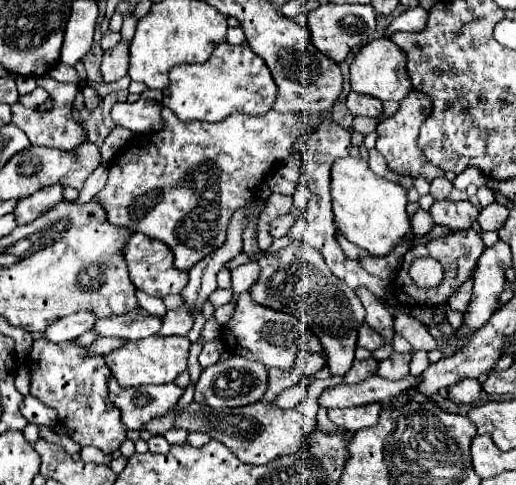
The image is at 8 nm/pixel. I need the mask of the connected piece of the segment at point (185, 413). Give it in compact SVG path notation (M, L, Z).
M331 376L327 380L315 380L305 396L305 400L291 408L283 410L271 402L257 402L251 406L231 408L231 410L215 410L211 406L191 402L187 408L173 406L163 416L149 420L141 430L149 430L153 436L165 434L167 430L187 430L187 432L205 432L211 438L223 442L241 462L245 464L267 464L283 454L289 454L291 450L299 450L303 446L303 440L309 438L311 430L317 426L317 410L319 410L319 394L329 388L331 384L341 384L343 376Z

